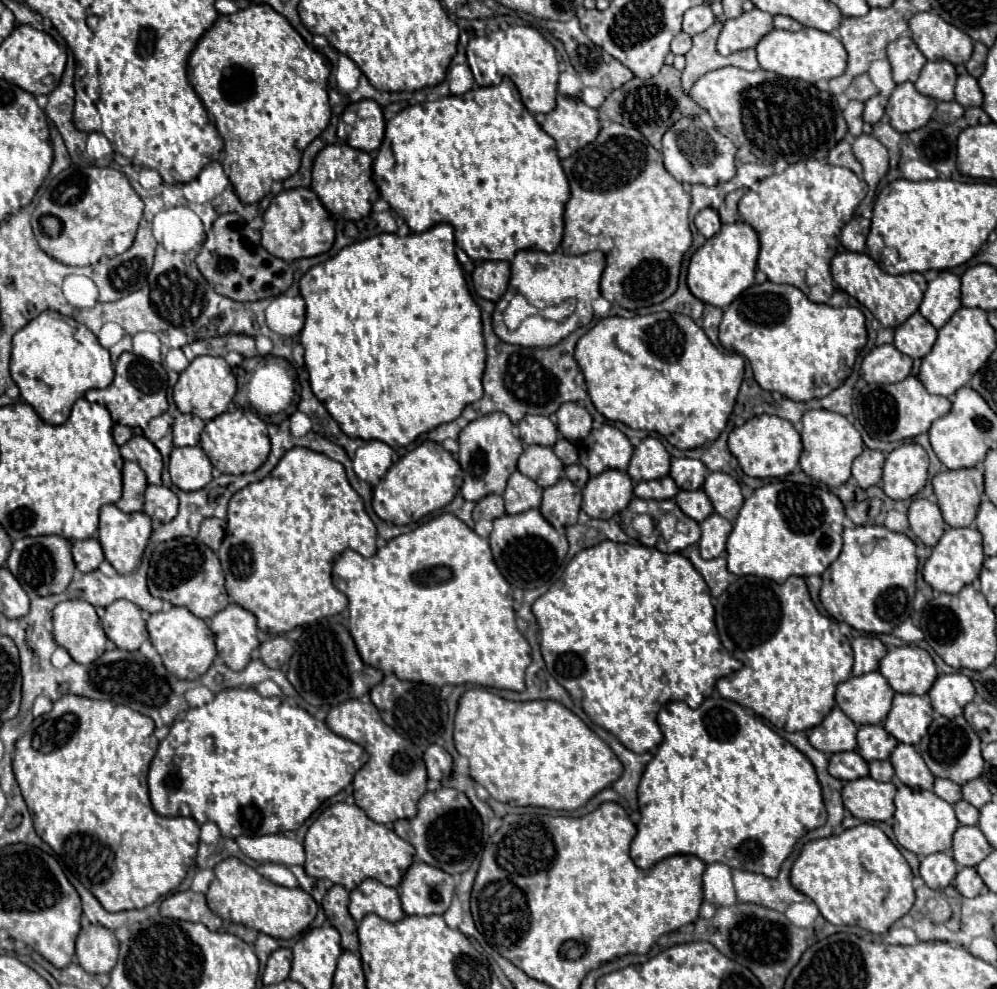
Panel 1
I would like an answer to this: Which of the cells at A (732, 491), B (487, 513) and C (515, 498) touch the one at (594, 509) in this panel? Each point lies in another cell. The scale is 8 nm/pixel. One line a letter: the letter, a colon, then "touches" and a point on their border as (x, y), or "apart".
A: apart
B: apart
C: apart

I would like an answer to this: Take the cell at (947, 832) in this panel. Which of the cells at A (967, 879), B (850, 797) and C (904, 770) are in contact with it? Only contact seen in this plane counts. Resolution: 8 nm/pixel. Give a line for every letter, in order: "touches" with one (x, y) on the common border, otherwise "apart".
A: apart
B: touches (893, 802)
C: touches (912, 787)

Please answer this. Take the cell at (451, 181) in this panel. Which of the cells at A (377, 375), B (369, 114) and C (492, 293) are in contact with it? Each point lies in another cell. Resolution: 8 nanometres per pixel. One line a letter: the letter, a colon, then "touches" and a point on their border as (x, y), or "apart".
A: touches (437, 224)
B: touches (383, 137)
C: touches (492, 260)

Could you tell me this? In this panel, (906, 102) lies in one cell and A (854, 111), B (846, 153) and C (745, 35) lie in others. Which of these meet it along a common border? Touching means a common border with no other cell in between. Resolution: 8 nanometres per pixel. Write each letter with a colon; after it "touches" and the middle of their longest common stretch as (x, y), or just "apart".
A: apart
B: apart
C: apart

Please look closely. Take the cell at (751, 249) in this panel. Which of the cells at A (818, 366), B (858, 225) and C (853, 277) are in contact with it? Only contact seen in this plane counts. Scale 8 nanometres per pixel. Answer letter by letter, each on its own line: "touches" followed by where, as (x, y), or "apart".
A: touches (739, 294)
B: apart
C: apart

